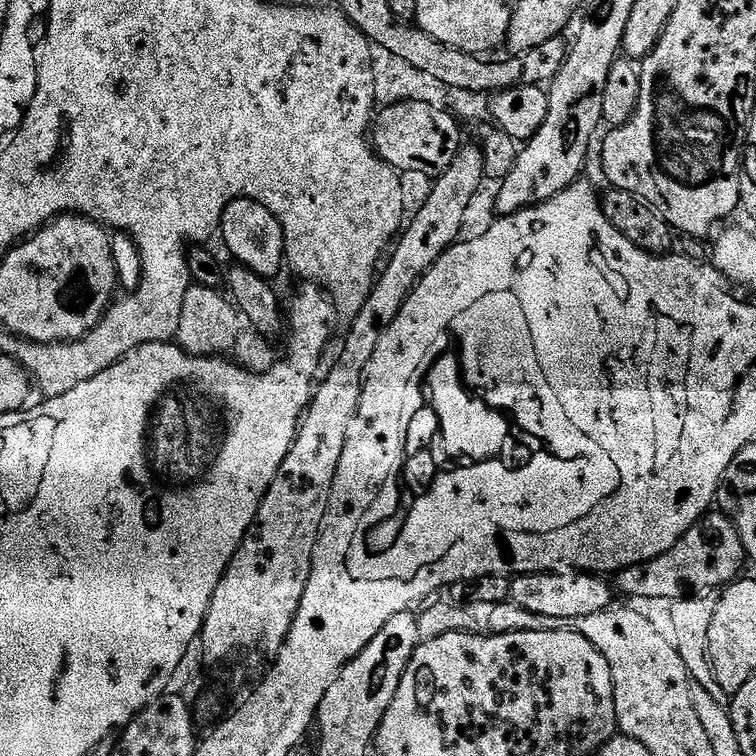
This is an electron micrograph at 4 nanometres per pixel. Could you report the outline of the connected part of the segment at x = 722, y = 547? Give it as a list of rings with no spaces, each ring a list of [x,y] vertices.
[[[723,514],[712,515],[701,516],[699,522],[657,560],[621,568],[614,576],[615,591],[619,595],[621,592],[624,596],[637,596],[640,600],[671,602],[691,597],[694,590],[720,590],[731,584],[741,575],[740,563],[745,563],[746,553],[731,520]]]

